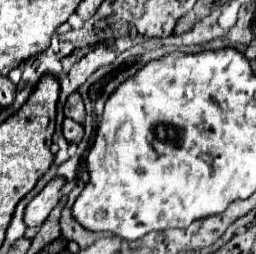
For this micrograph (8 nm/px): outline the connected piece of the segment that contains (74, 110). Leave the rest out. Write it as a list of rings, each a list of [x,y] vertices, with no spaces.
[[[78,92],[70,94],[66,104],[64,104],[64,114],[76,122],[84,122],[86,118],[86,110],[84,110],[84,104],[82,104],[82,98]]]

